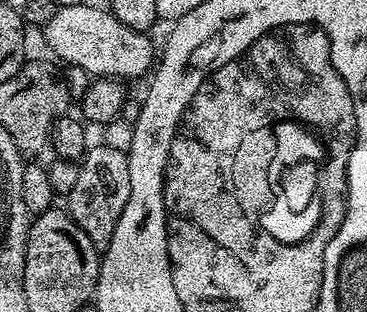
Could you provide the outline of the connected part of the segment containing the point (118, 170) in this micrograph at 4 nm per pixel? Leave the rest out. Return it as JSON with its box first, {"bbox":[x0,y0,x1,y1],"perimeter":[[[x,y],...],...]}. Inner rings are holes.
{"bbox":[66,145,130,249],"perimeter":[[[103,145],[89,146],[79,164],[80,172],[74,189],[66,196],[68,215],[90,237],[90,241],[103,249],[114,237],[114,229],[118,225],[118,217],[122,217],[122,209],[126,209],[126,201],[130,201],[130,165],[128,156],[118,149],[110,149]]]}

